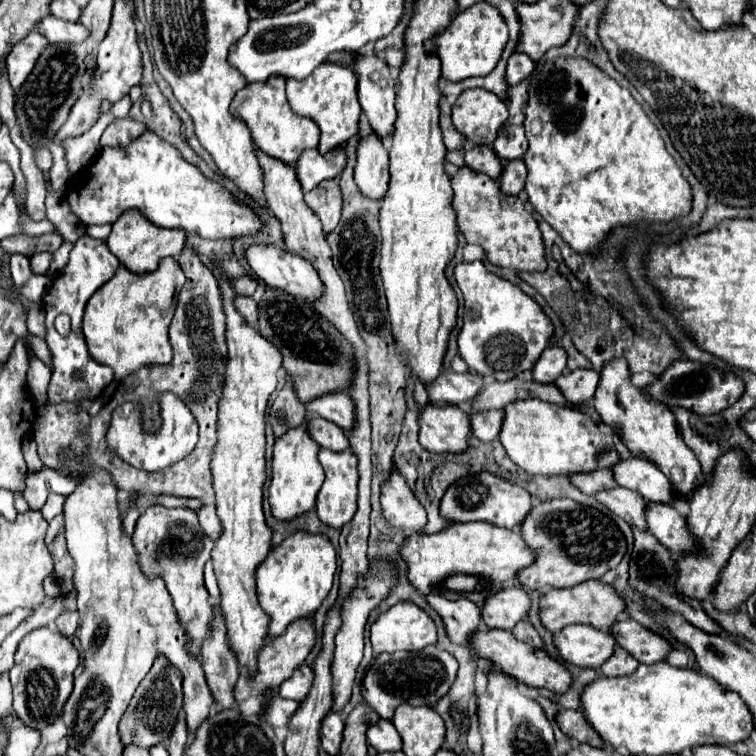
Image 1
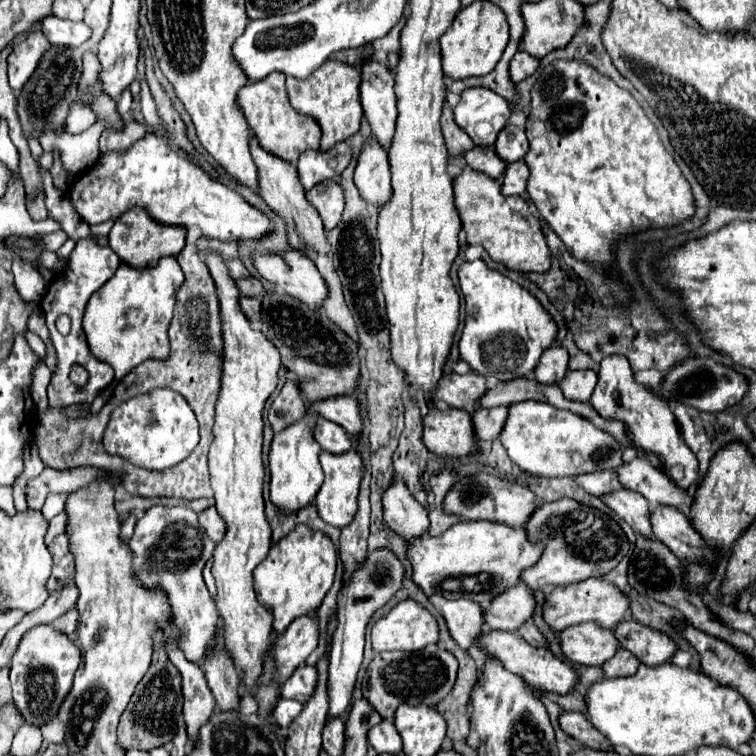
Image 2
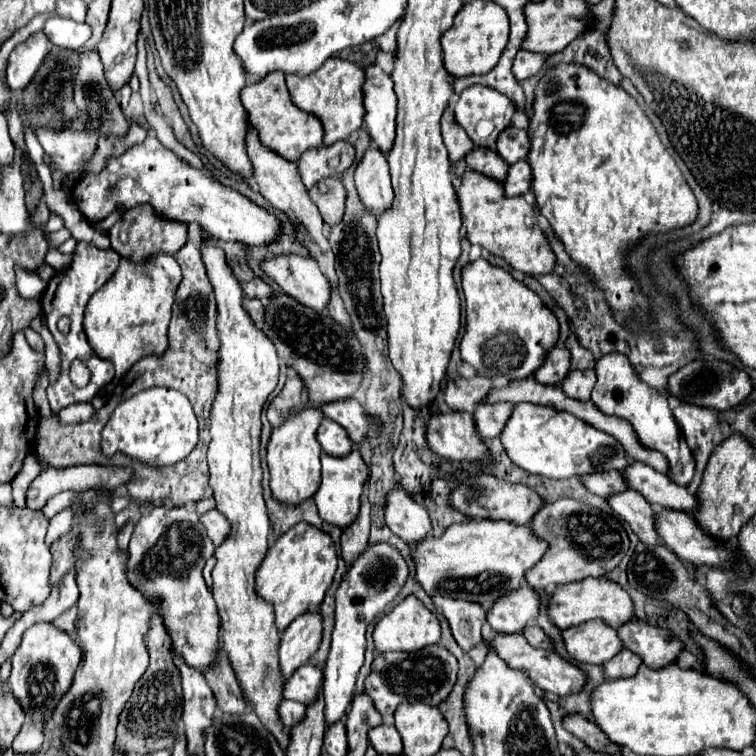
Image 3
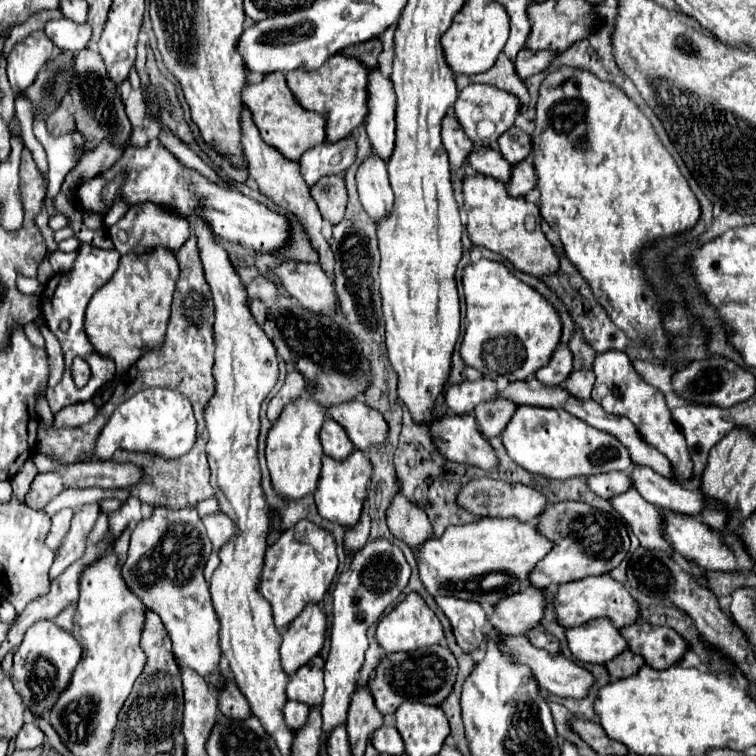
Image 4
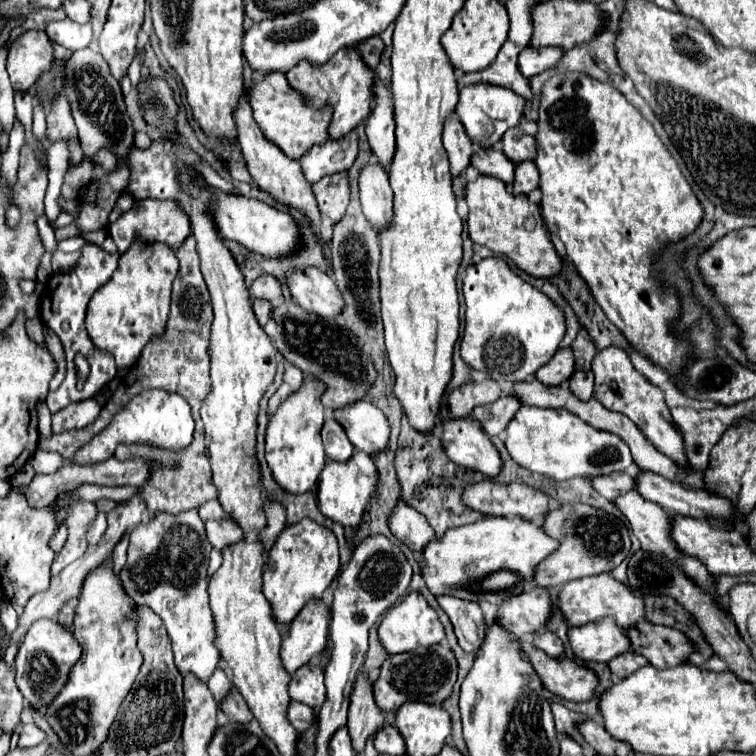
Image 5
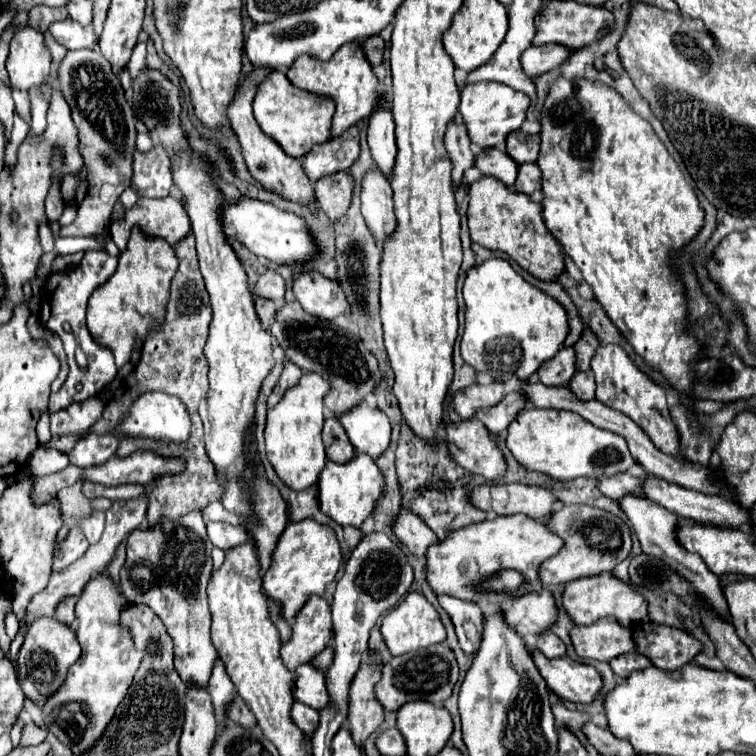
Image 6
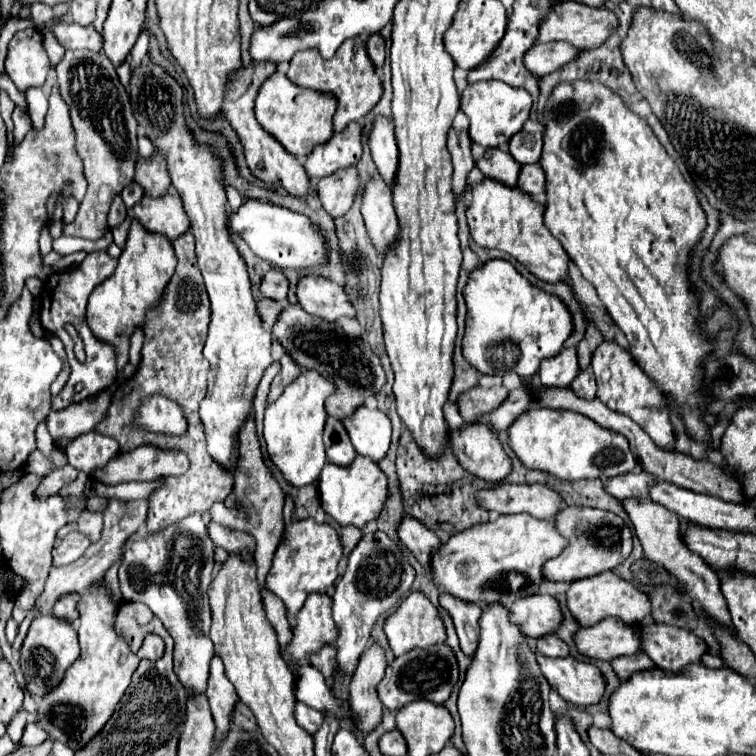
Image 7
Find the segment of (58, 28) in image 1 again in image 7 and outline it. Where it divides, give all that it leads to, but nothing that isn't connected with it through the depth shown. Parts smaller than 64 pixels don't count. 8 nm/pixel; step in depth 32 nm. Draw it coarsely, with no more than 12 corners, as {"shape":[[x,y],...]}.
{"shape":[[76,22],[52,26],[66,50],[102,50],[102,34]]}

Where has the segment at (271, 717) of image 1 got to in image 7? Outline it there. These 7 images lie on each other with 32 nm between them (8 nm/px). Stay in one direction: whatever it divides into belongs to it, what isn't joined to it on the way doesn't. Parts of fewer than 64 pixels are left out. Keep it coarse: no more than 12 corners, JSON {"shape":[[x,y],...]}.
{"shape":[[296,704],[296,720],[310,734],[316,734],[324,714]]}

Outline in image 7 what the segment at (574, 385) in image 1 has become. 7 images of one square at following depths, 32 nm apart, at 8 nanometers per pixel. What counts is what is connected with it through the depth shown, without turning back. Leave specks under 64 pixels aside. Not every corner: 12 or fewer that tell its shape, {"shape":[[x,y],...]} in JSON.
{"shape":[[590,368],[570,384],[576,396],[584,400],[596,398],[596,380]]}

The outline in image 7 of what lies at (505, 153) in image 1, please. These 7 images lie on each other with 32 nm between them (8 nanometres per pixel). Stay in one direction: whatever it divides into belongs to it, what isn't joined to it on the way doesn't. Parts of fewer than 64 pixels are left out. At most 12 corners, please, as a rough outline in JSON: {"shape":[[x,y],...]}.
{"shape":[[518,132],[510,154],[520,164],[538,162],[542,136]]}

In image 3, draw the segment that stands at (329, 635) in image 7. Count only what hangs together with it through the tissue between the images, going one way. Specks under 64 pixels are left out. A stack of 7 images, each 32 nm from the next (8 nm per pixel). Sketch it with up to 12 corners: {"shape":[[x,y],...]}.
{"shape":[[308,610],[284,632],[280,668],[290,678],[322,642],[322,614]]}

